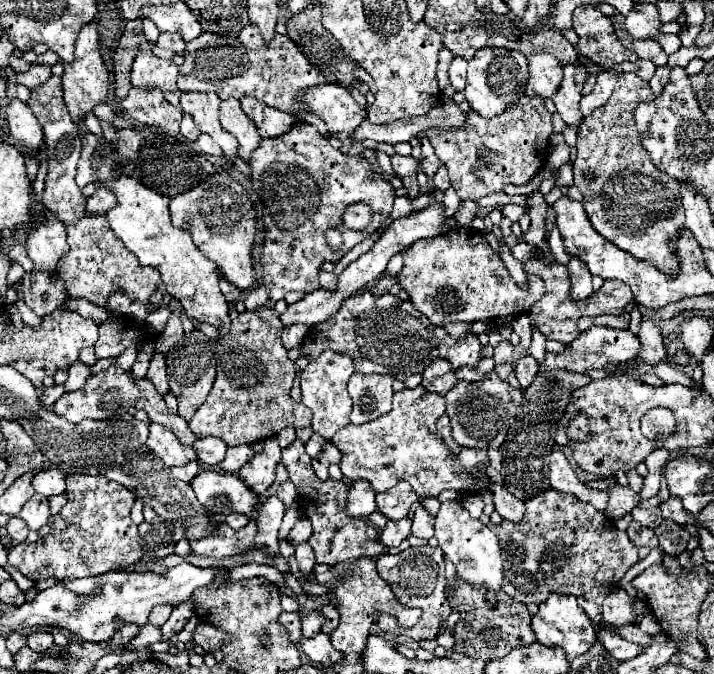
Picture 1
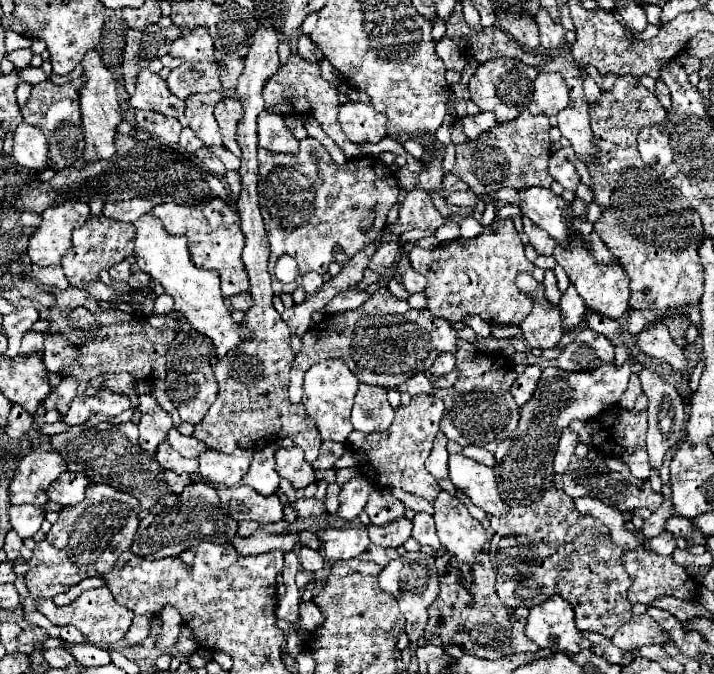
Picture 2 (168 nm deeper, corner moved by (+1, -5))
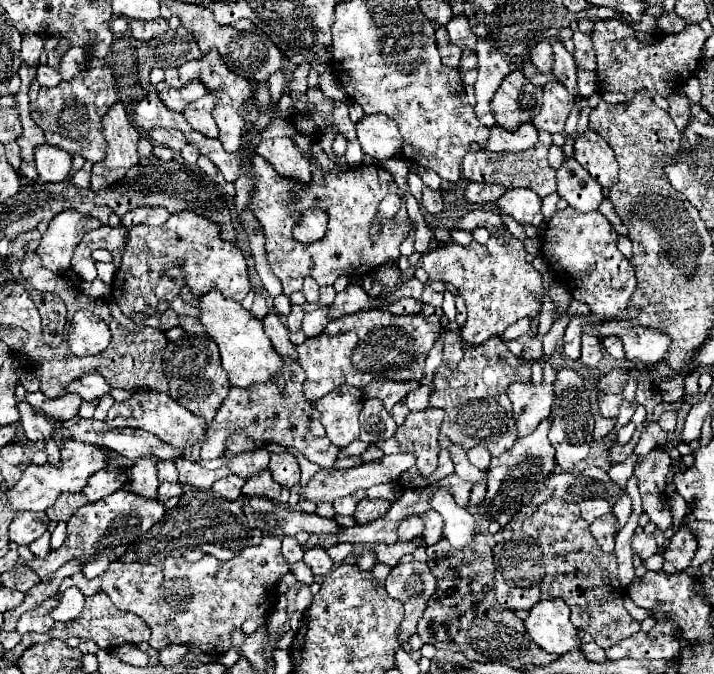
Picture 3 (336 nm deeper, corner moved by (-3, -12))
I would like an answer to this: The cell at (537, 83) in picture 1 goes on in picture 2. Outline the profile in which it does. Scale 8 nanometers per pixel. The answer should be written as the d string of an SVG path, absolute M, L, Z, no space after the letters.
M541 71L535 79L533 99L529 111L533 115L557 115L569 103L569 93L563 77L559 73Z

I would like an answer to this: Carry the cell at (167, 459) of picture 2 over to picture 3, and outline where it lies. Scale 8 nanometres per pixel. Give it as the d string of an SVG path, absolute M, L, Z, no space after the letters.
M177 458L175 464L179 470L179 484L189 484L193 488L211 488L215 480L229 476L229 470L225 470L225 468L207 470L191 460L185 460L185 458Z

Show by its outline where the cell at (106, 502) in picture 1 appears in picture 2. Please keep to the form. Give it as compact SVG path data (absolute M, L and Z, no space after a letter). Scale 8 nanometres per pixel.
M89 485L81 503L63 507L59 521L51 527L49 535L35 545L33 557L25 561L29 565L29 571L25 573L25 585L29 589L29 597L23 601L25 619L45 628L51 637L59 638L60 628L37 613L33 609L33 601L63 593L87 577L109 573L115 567L119 555L129 551L133 545L133 535L139 525L139 511L139 501L135 497L111 485Z

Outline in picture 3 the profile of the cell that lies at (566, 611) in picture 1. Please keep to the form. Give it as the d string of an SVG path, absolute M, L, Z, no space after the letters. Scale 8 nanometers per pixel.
M543 600L529 610L525 628L531 640L545 652L565 654L569 650L581 648L577 630L573 628L569 616L571 608L563 600Z

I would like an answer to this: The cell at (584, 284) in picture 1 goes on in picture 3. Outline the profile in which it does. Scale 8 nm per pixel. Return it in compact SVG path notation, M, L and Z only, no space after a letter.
M575 316L571 318L567 330L565 330L565 336L563 336L563 352L567 358L571 360L577 360L581 356L581 316Z

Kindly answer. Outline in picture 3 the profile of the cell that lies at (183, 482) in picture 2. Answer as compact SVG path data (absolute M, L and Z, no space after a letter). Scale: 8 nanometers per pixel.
M163 482L159 484L159 494L157 494L157 502L163 504L165 500L169 500L171 496L181 496L181 484L169 484L169 482Z

